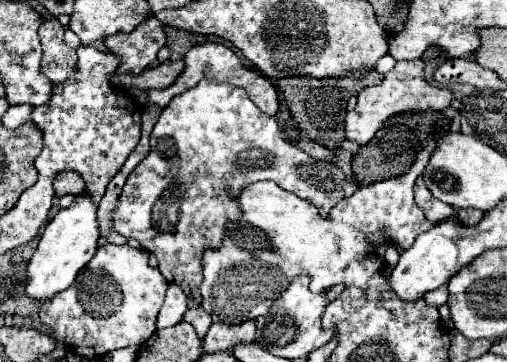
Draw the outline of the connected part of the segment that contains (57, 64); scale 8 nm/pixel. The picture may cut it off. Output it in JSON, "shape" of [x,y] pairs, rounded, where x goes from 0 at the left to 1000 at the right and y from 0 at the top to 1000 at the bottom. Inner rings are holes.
{"shape":[[[87,52],[79,80],[79,119],[83,119],[83,174],[79,174],[79,202],[87,202],[99,229],[122,235],[138,213],[146,213],[150,191],[150,135],[138,135],[126,119],[126,69],[110,52]]]}

